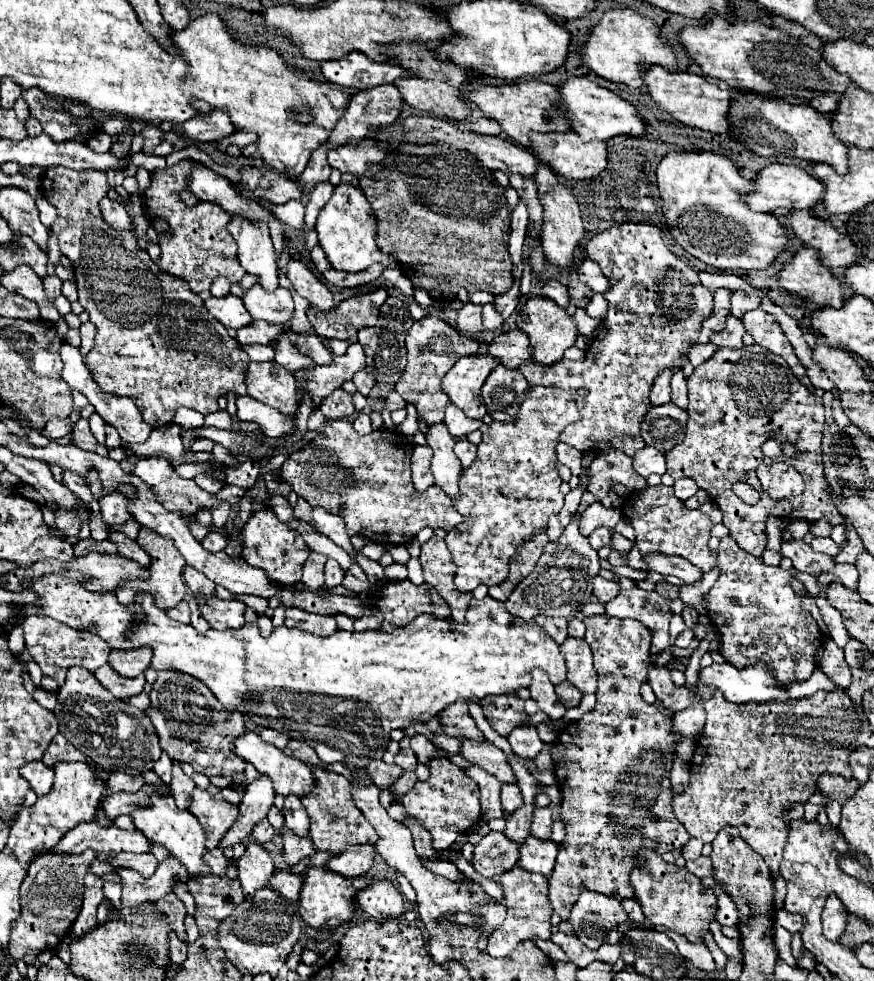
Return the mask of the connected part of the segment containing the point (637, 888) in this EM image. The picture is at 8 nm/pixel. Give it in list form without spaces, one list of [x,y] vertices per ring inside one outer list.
[[[642,850],[640,868],[634,868],[630,878],[634,896],[652,926],[664,926],[686,936],[688,942],[700,942],[700,936],[708,930],[708,924],[716,914],[716,896],[712,890],[700,890],[700,878],[690,874],[686,868],[666,864],[654,850]]]

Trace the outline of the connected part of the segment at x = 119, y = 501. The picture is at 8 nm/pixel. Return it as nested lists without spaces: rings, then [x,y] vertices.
[[[118,492],[100,498],[102,516],[108,524],[124,524],[130,518],[130,512],[126,506],[128,506],[128,498]]]

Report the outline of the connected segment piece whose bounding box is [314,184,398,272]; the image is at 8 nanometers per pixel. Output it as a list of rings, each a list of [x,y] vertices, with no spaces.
[[[338,184],[332,198],[322,208],[314,228],[318,232],[318,240],[326,252],[326,258],[336,270],[360,272],[374,262],[380,262],[388,268],[398,268],[398,260],[394,260],[388,254],[382,254],[380,248],[376,246],[376,216],[364,192],[358,186]]]

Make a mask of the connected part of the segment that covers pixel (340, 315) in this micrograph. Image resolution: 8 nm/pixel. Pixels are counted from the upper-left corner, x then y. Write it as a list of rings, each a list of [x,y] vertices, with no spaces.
[[[384,288],[370,294],[358,294],[330,312],[308,308],[306,316],[318,336],[346,340],[348,344],[356,342],[356,332],[362,326],[374,326],[374,320],[380,314],[380,304],[384,304],[388,292]]]

